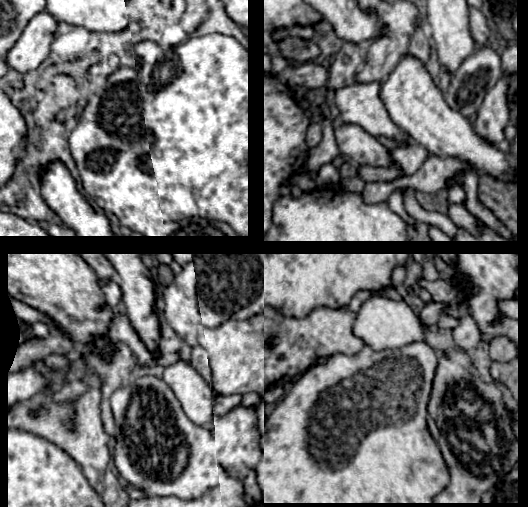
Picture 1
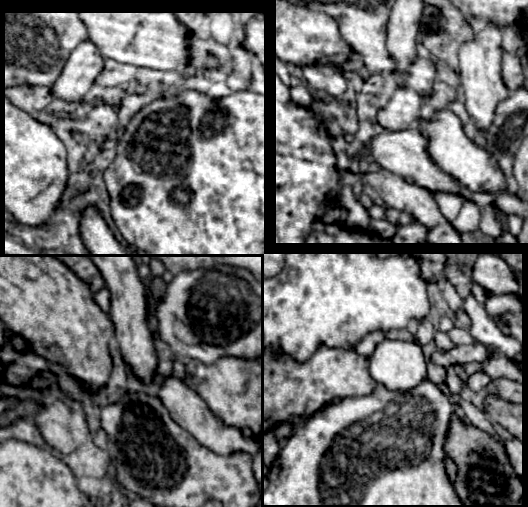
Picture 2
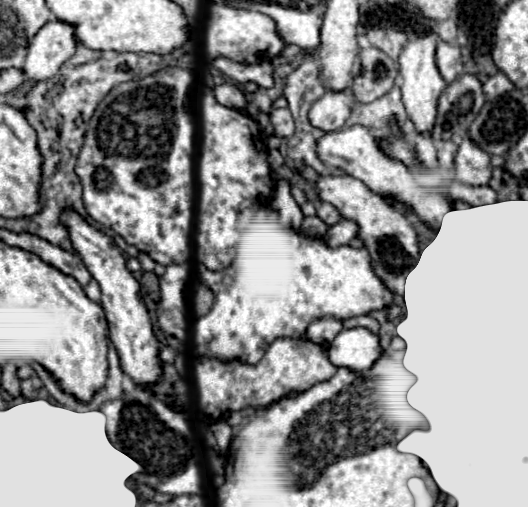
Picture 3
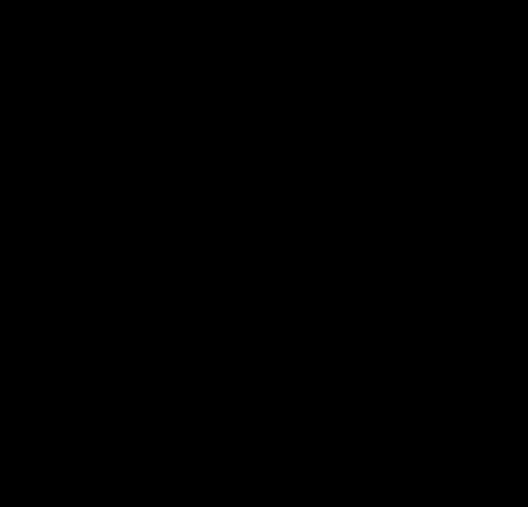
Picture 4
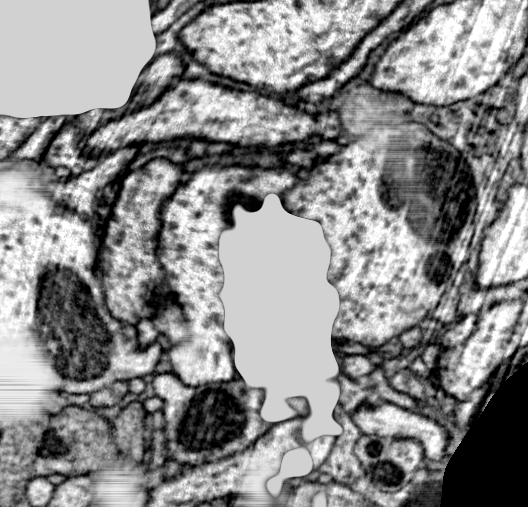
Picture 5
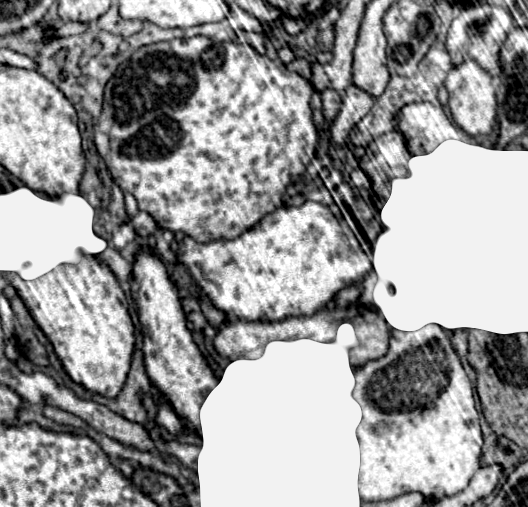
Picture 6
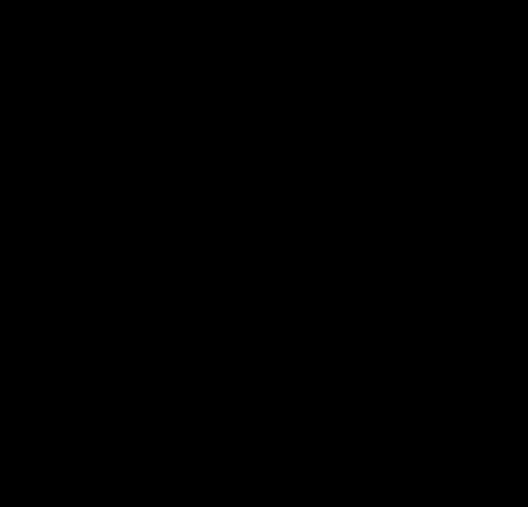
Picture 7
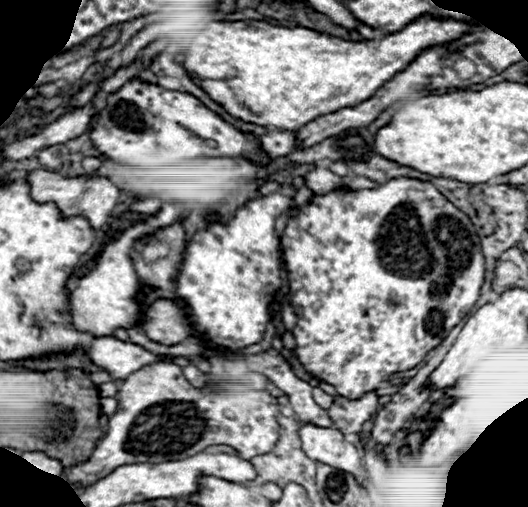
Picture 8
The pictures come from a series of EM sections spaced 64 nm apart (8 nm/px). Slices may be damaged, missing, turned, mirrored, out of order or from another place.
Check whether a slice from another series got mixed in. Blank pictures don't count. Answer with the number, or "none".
none

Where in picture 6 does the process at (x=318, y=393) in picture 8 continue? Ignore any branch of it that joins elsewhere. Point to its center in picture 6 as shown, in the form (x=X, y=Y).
(x=331, y=100)

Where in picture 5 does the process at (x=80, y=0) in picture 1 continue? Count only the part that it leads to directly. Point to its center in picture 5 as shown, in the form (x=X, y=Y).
(x=521, y=240)

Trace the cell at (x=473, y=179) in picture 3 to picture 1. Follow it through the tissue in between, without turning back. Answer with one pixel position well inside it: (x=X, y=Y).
(x=493, y=117)

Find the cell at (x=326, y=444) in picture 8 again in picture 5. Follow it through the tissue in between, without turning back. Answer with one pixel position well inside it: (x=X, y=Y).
(x=387, y=420)

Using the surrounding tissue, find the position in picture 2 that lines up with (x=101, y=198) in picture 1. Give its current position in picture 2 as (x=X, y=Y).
(x=131, y=231)

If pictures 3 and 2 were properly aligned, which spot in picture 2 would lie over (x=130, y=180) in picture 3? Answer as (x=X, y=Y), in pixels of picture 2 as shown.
(x=156, y=199)

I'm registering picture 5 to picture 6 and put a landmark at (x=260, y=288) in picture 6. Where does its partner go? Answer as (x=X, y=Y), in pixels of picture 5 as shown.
(x=199, y=228)

